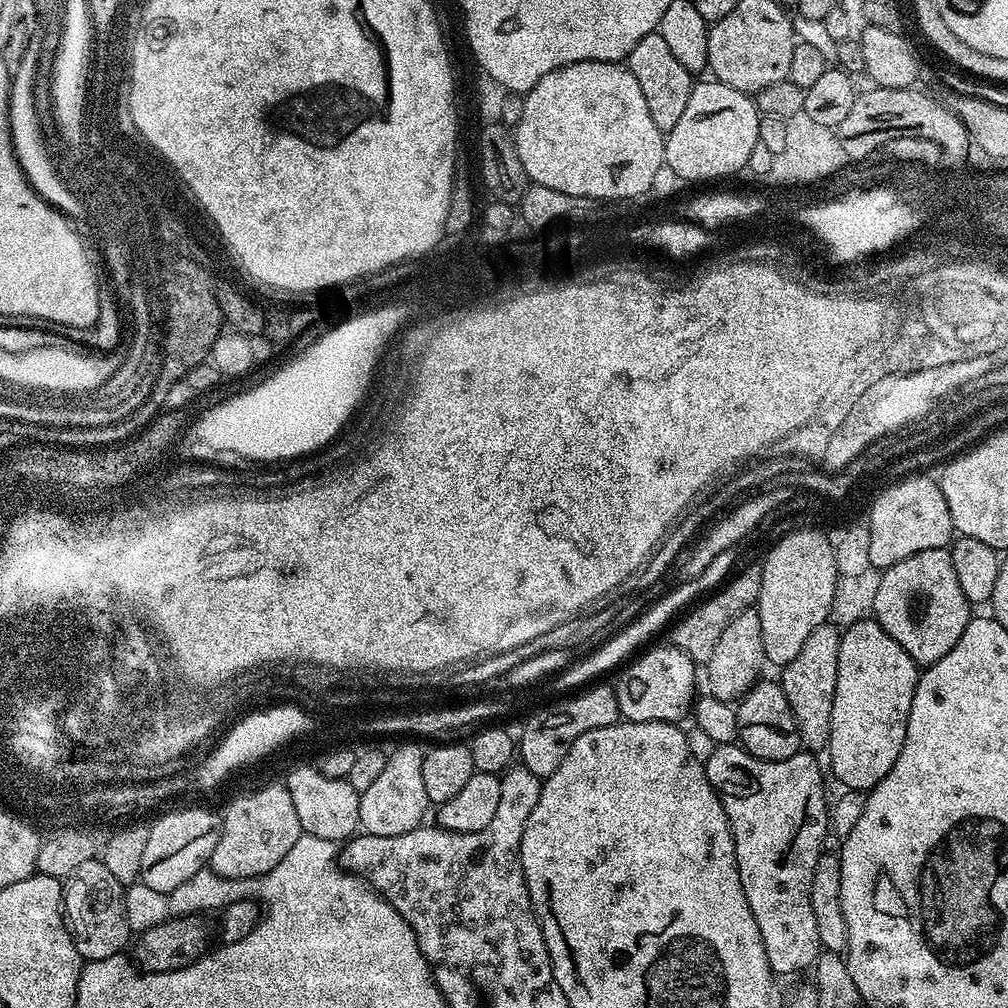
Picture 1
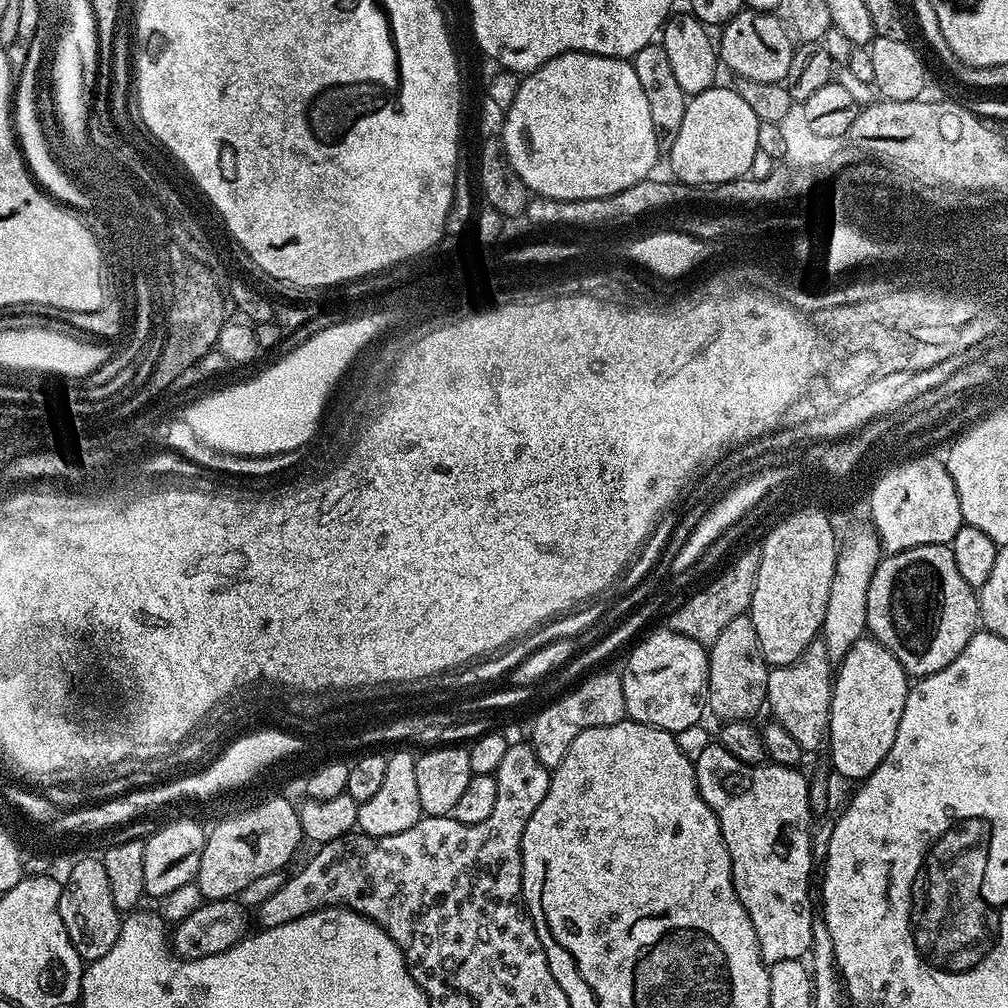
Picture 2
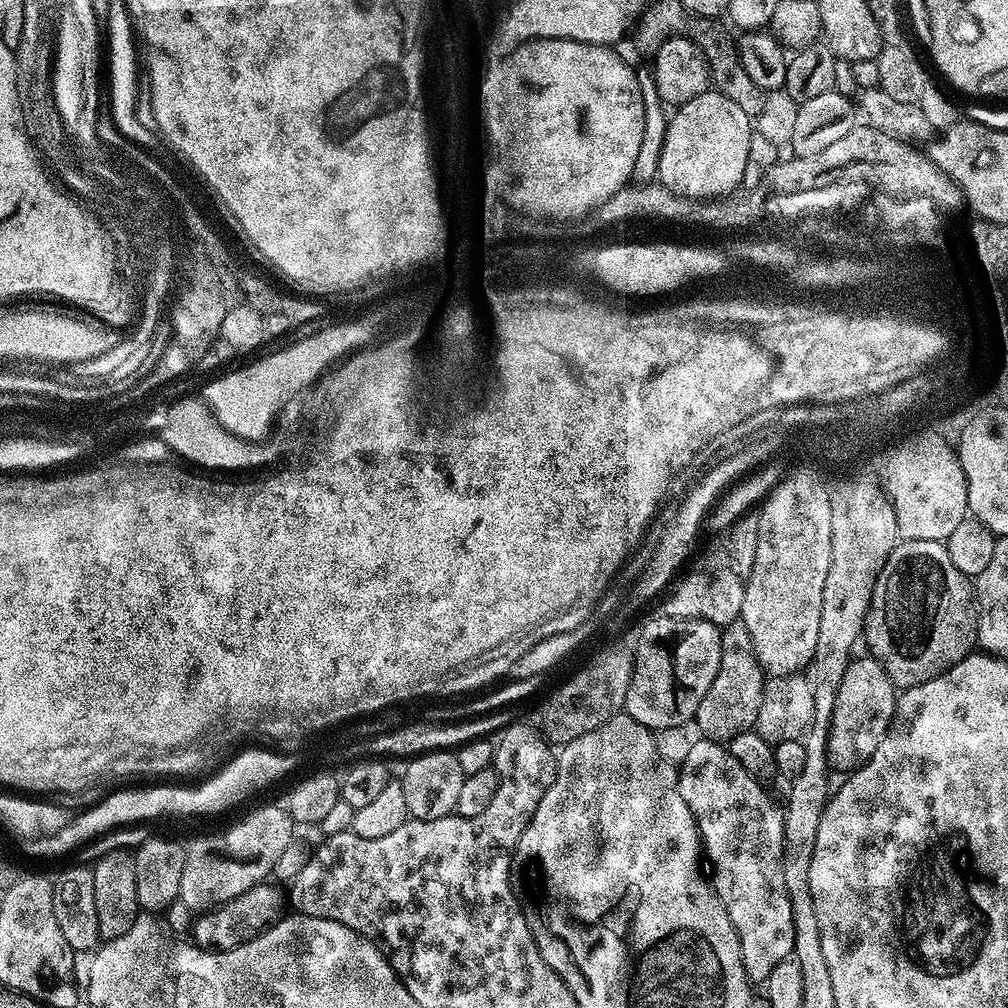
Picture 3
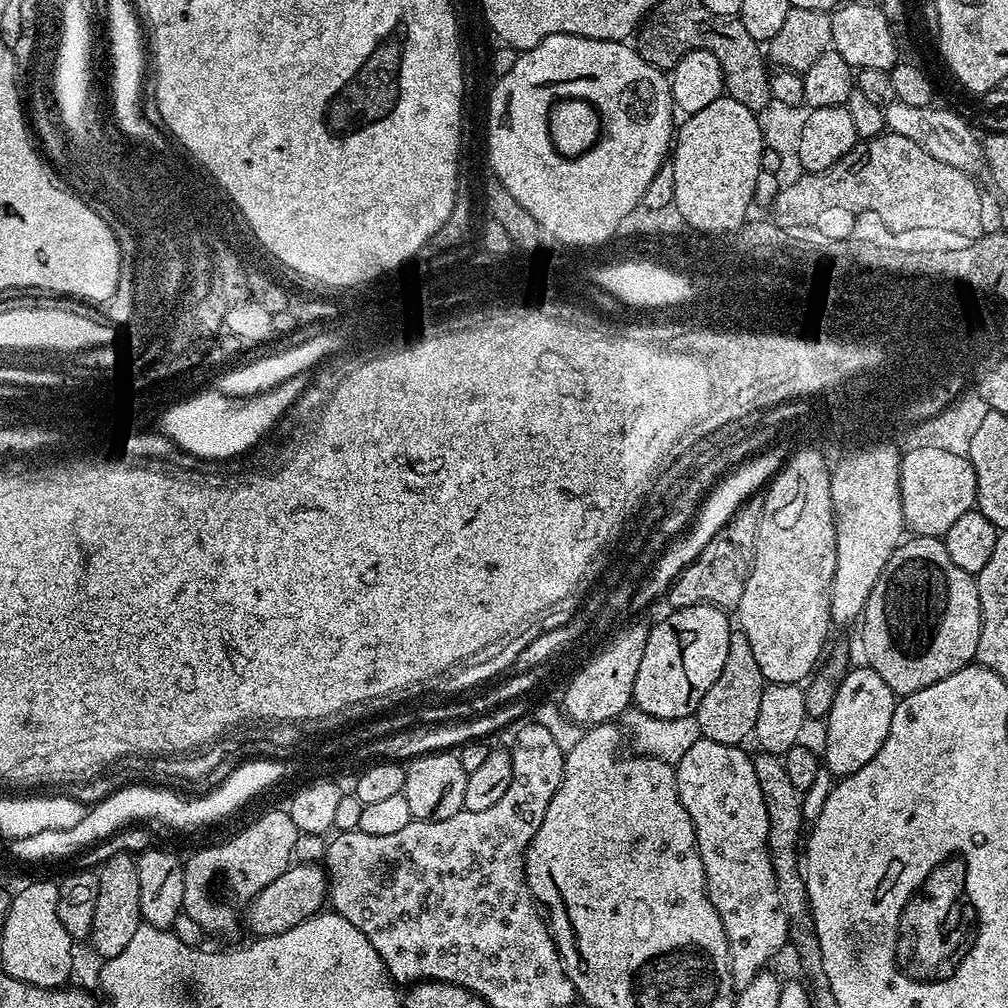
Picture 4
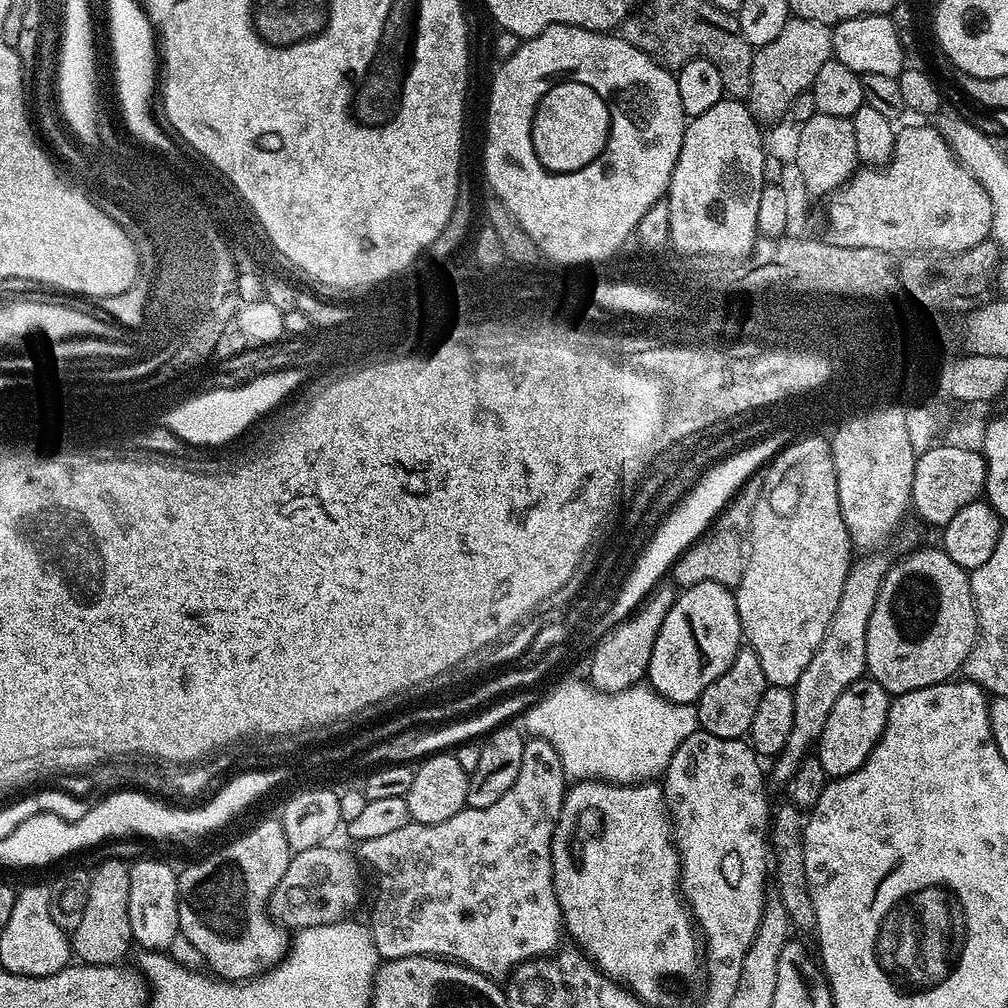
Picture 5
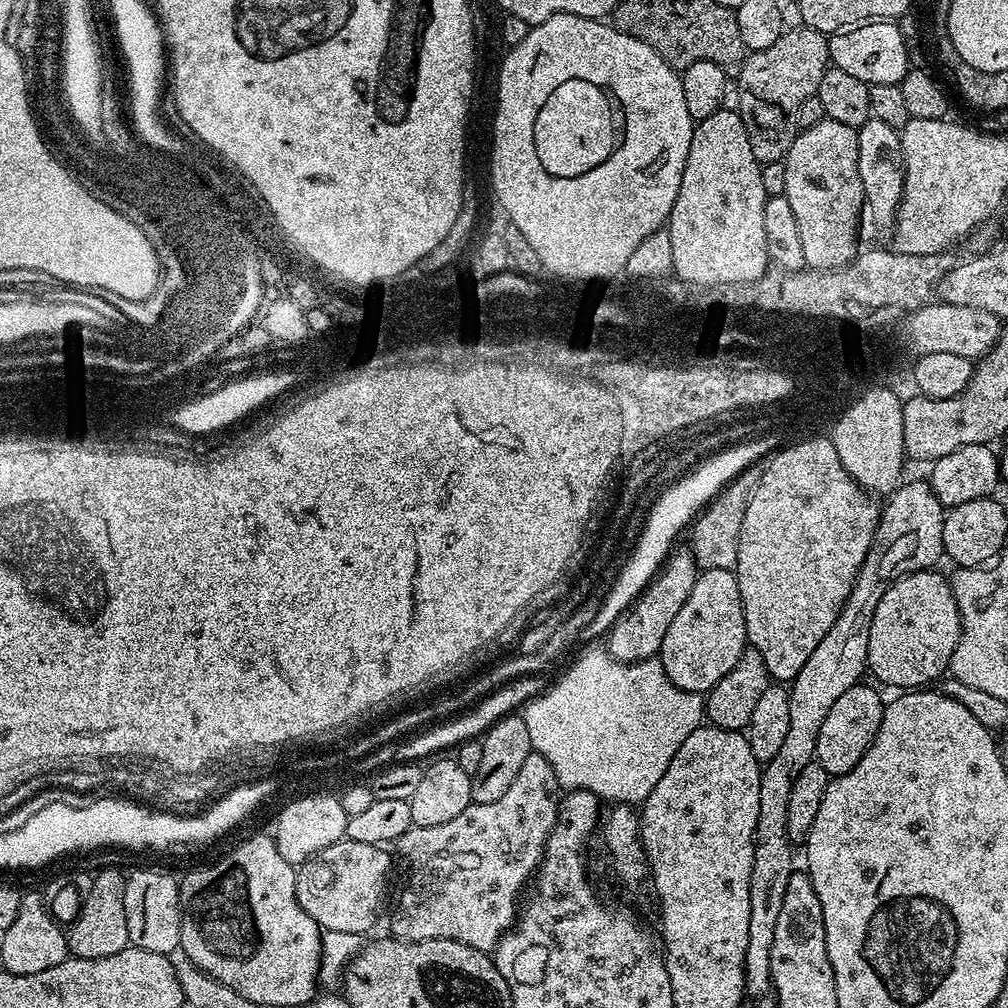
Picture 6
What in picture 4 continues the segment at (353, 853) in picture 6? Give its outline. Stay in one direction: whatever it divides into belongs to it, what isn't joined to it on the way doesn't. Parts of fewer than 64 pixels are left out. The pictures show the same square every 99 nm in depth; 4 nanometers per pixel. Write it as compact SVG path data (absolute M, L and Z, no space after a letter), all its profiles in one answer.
M293 863L278 878L274 878L270 886L266 886L253 900L248 901L248 913L245 916L243 913L242 920L243 923L244 920L248 923L253 937L263 938L289 932L291 928L315 916L325 907L330 896L330 881L327 871L319 863L316 864Z

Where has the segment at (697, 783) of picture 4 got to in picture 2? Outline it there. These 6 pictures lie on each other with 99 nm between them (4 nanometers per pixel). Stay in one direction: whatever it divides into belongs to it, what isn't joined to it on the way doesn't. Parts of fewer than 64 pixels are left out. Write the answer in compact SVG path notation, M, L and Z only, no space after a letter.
M709 742L706 746L706 750L702 750L702 754L698 754L698 758L694 763L696 766L698 790L702 794L702 798L710 806L710 810L714 810L714 814L718 818L718 826L722 830L722 838L726 842L726 850L730 854L734 890L738 894L738 898L742 902L746 914L750 914L750 922L754 922L754 934L758 938L760 957L764 959L767 965L782 962L784 959L799 960L807 957L812 947L811 926L814 917L811 892L812 819L814 819L814 813L812 810L812 803L810 802L810 790L808 789L810 783L809 777L804 777L803 774L799 772L801 769L796 766L773 764L771 762L765 762L763 764L744 764L738 758L734 758L734 754L727 752L719 742Z

